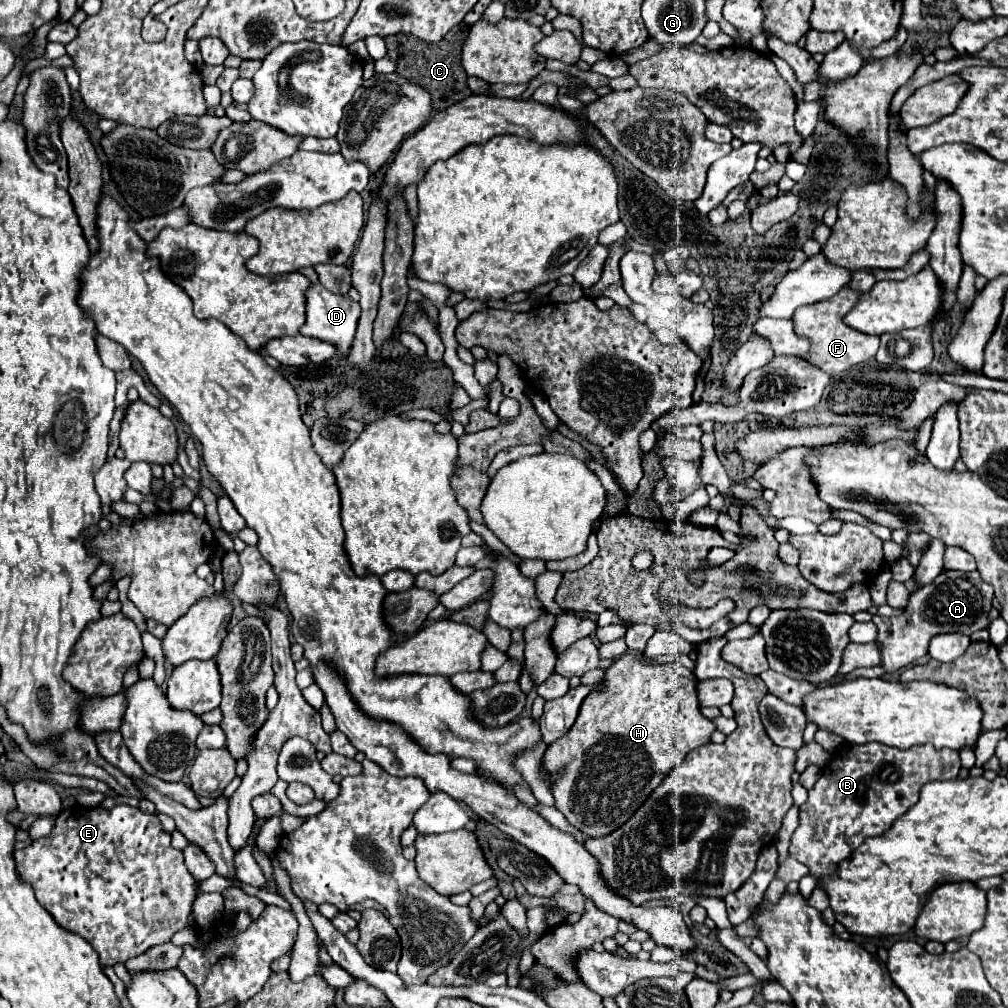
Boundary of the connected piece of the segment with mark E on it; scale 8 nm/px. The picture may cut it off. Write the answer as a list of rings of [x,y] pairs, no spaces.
[[[117,804],[113,808],[103,808],[103,806],[95,806],[95,808],[85,808],[85,806],[75,806],[75,808],[65,808],[63,812],[57,814],[55,818],[55,826],[53,830],[39,838],[39,840],[33,840],[27,848],[23,850],[15,850],[13,852],[13,858],[15,858],[15,870],[19,874],[19,878],[23,882],[29,882],[33,886],[33,892],[39,900],[39,904],[53,916],[53,920],[73,932],[73,934],[79,934],[81,938],[85,938],[99,954],[99,960],[101,960],[101,966],[115,966],[119,962],[127,962],[129,958],[135,958],[143,952],[147,952],[151,946],[157,946],[157,944],[165,944],[171,940],[171,936],[181,930],[183,926],[189,924],[189,916],[191,916],[191,906],[193,906],[193,900],[197,898],[197,882],[193,880],[193,876],[189,874],[187,866],[183,864],[183,852],[181,850],[175,850],[171,844],[169,844],[169,834],[161,828],[161,822],[157,816],[153,814],[145,814],[141,812],[139,808],[133,808],[129,804]]]

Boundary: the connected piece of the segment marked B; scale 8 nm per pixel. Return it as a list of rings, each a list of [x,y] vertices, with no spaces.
[[[853,744],[837,750],[817,784],[809,790],[809,800],[801,804],[801,824],[795,830],[789,854],[809,866],[815,878],[833,874],[835,866],[849,858],[869,836],[879,836],[919,800],[919,790],[931,780],[953,780],[961,770],[955,750],[933,750],[933,746],[913,746],[907,750],[885,744]]]

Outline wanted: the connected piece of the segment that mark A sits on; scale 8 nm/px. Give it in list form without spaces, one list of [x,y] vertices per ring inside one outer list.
[[[943,570],[933,580],[933,584],[911,594],[907,610],[901,616],[891,616],[891,618],[872,616],[872,621],[879,630],[875,638],[881,652],[879,666],[885,670],[885,674],[893,674],[895,670],[915,664],[919,658],[927,654],[929,638],[933,638],[933,634],[961,632],[965,636],[971,636],[973,632],[987,628],[987,614],[991,610],[991,600],[993,600],[993,588],[981,580],[979,572],[957,576],[957,572]]]

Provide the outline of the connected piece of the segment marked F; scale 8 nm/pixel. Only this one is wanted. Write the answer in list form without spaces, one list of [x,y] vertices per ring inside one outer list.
[[[845,286],[833,298],[815,302],[813,306],[801,306],[793,314],[795,334],[801,336],[801,338],[807,338],[811,342],[809,356],[801,356],[801,358],[807,360],[811,366],[821,368],[829,376],[835,376],[843,370],[849,370],[855,364],[871,360],[875,356],[877,348],[879,348],[879,336],[861,334],[861,332],[857,332],[857,330],[843,324],[843,316],[851,310],[851,306],[855,306],[857,300],[859,300],[859,292],[853,292],[851,288]]]

